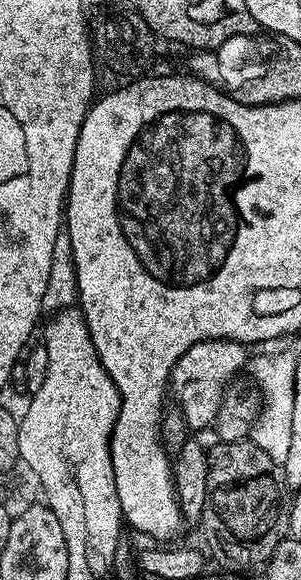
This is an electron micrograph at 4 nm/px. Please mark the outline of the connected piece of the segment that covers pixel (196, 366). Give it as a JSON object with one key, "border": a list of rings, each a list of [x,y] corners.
{"border":[[[201,340],[195,346],[191,346],[191,350],[187,350],[187,354],[183,354],[183,358],[179,358],[179,362],[175,362],[173,373],[169,376],[167,385],[168,391],[175,399],[176,407],[180,408],[181,412],[187,418],[190,429],[205,428],[214,423],[217,419],[217,411],[221,405],[221,399],[225,397],[227,389],[234,383],[233,375],[240,370],[241,367],[246,367],[247,356],[245,360],[246,345],[237,344],[234,340]]]}

